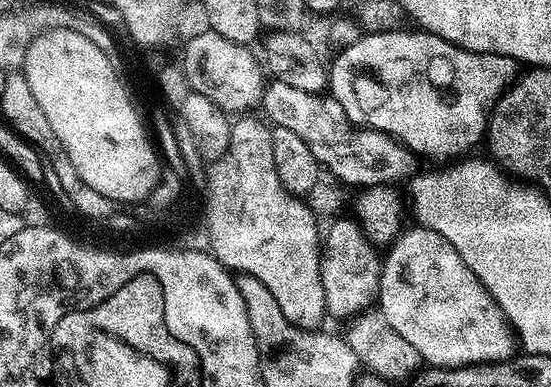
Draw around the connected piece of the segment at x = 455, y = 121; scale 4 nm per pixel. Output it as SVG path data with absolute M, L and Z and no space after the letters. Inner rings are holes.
M402 29L382 35L369 34L363 39L365 51L358 55L338 54L329 68L328 90L332 98L343 105L349 119L360 126L390 135L404 143L418 157L426 155L429 159L453 161L468 156L472 152L469 150L480 139L482 142L486 138L493 108L511 85L517 82L517 60L509 59L506 55L478 55L475 51L464 51L446 39L440 39L438 35L420 29L413 29L413 32Z

